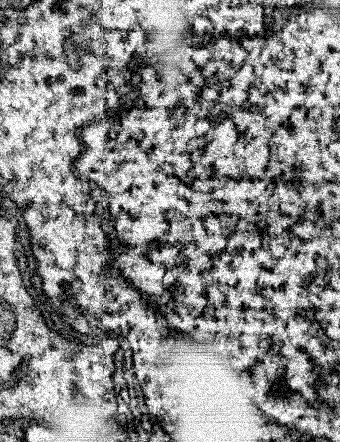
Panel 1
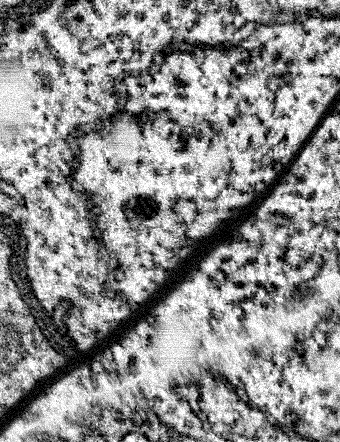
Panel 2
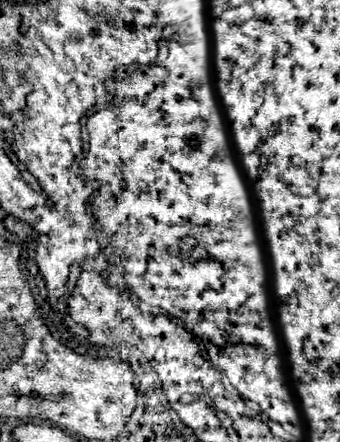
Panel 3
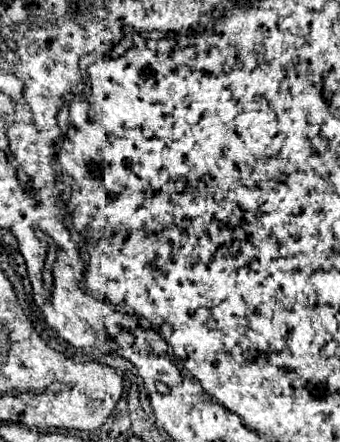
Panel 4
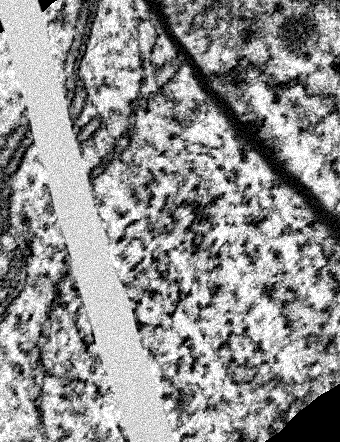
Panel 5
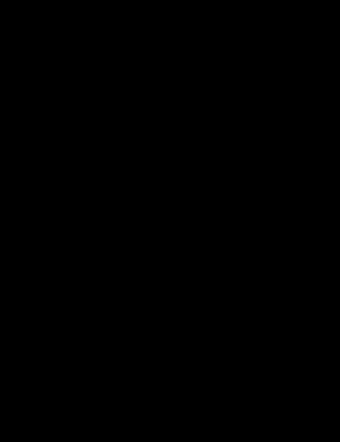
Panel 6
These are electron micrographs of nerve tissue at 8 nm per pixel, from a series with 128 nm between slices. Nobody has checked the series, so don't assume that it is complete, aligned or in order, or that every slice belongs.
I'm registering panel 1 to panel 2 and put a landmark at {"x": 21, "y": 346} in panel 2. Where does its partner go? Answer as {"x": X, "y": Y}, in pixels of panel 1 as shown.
{"x": 14, "y": 331}

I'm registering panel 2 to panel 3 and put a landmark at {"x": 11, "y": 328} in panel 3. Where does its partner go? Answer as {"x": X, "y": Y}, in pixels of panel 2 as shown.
{"x": 6, "y": 339}

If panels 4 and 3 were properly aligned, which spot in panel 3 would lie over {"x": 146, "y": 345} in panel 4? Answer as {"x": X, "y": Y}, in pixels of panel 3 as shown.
{"x": 169, "y": 345}

